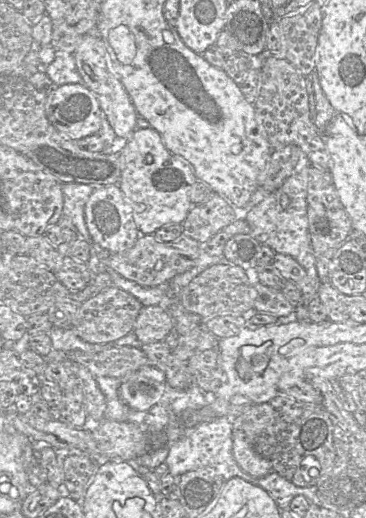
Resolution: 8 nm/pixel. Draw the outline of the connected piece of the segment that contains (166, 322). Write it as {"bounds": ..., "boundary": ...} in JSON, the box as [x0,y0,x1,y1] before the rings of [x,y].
{"bounds":[133,306,173,344],"boundary":[[[143,306],[133,332],[142,344],[163,341],[173,328],[173,320],[160,306]]]}

